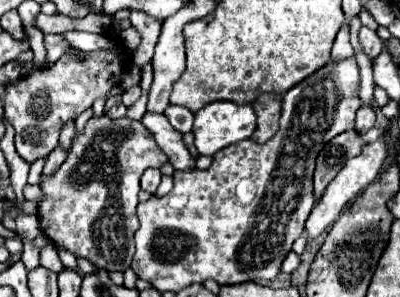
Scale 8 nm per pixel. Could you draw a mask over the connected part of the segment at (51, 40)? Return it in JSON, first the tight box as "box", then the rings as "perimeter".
{"box":[44,34,75,62],"perimeter":[[[45,34],[44,42],[49,62],[56,62],[63,55],[69,54],[75,49],[60,34]]]}

